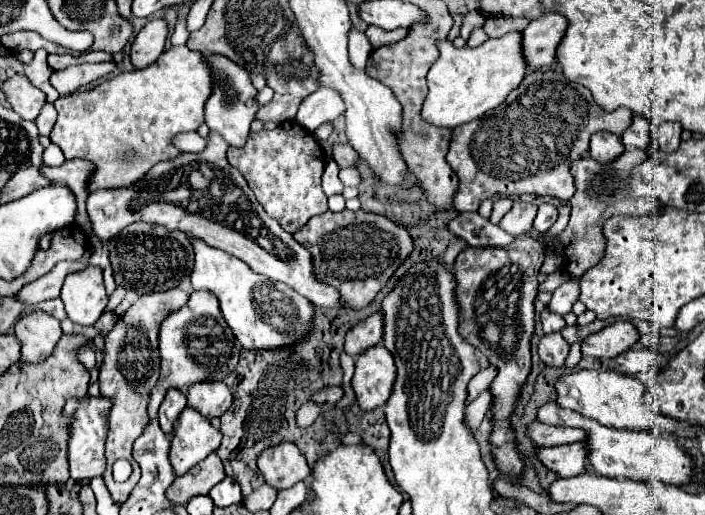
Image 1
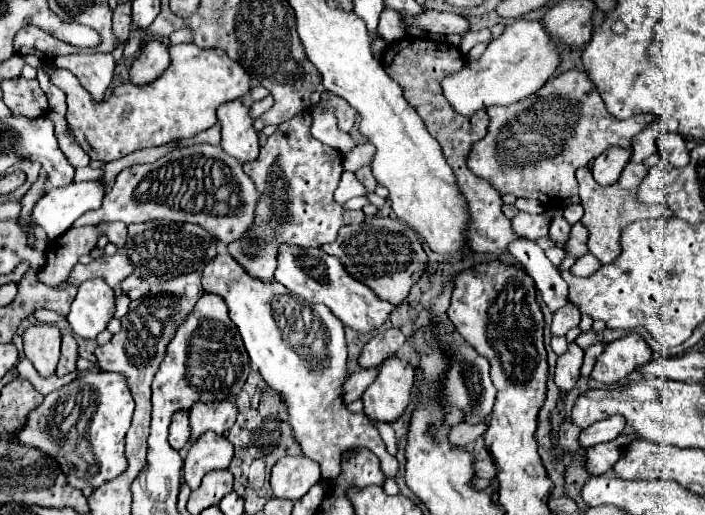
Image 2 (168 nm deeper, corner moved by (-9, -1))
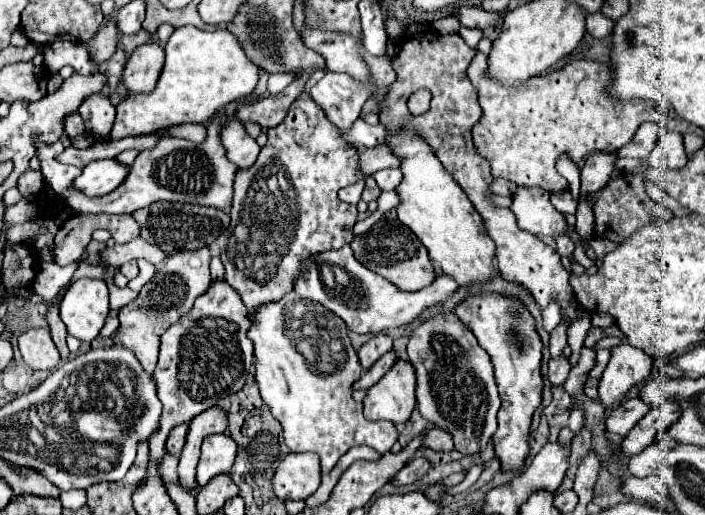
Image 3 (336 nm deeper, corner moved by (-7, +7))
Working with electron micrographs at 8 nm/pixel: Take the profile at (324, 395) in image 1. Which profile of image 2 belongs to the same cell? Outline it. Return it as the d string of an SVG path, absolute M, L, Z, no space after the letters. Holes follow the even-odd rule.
M361 369L349 375L347 381L343 383L343 403L349 405L357 401L365 393L365 389L375 381L375 377L377 377L377 369Z

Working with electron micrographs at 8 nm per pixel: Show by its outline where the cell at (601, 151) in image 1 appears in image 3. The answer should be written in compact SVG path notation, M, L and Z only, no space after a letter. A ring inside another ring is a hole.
M595 153L589 155L585 161L585 167L581 169L581 195L589 195L595 193L599 189L603 189L609 181L609 177L613 175L613 163L615 163L615 155L613 153Z

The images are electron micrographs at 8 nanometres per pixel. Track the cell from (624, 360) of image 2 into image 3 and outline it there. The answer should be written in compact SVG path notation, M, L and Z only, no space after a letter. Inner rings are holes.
M629 343L611 349L611 361L605 367L599 383L599 399L605 411L617 409L623 403L627 391L649 377L651 365L653 359Z

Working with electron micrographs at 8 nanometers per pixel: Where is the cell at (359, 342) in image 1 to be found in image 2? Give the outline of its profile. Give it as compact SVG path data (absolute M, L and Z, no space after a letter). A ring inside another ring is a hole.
M391 327L383 333L377 333L375 337L371 337L361 355L359 355L359 365L363 369L369 369L369 367L379 367L387 357L391 357L401 345L405 343L405 335L399 327Z

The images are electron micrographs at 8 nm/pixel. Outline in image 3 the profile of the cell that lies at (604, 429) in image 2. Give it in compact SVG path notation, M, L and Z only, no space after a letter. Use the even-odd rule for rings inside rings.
M639 397L627 399L621 407L617 407L615 411L609 413L609 417L607 417L607 431L609 433L627 435L643 419L643 415L649 409L651 407L643 399L639 399Z

